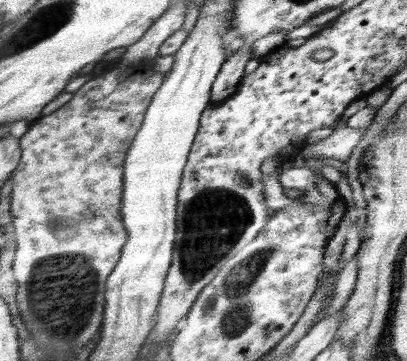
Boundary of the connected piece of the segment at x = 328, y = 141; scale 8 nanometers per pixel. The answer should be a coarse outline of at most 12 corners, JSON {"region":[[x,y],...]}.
{"region":[[367,128],[334,129],[307,144],[303,159],[322,155],[346,162]]}

